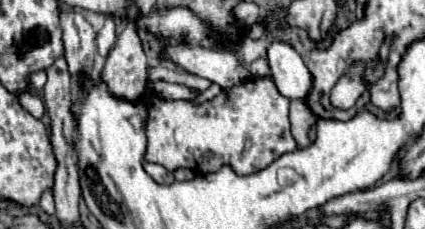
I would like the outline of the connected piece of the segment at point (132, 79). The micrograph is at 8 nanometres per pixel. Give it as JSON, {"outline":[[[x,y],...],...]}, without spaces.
{"outline":[[[129,21],[117,37],[101,71],[101,79],[109,85],[111,93],[121,99],[137,101],[143,95],[147,83],[147,59],[135,21]]]}

